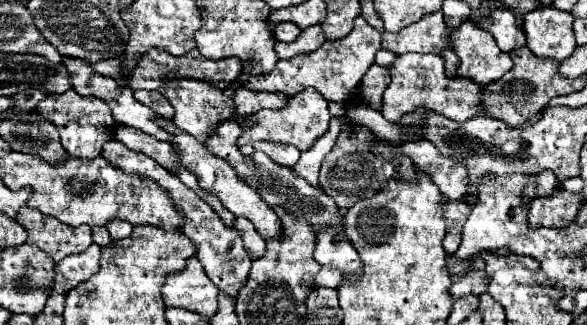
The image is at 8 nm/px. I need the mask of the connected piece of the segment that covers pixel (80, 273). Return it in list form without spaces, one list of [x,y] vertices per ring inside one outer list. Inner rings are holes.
[[[92,244],[86,252],[78,256],[66,256],[56,264],[54,292],[66,292],[90,278],[100,266],[100,246]]]

